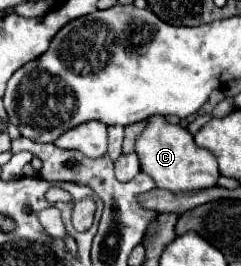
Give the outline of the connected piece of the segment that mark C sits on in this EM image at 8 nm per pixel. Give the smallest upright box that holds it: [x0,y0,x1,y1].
[136,115,220,193]

